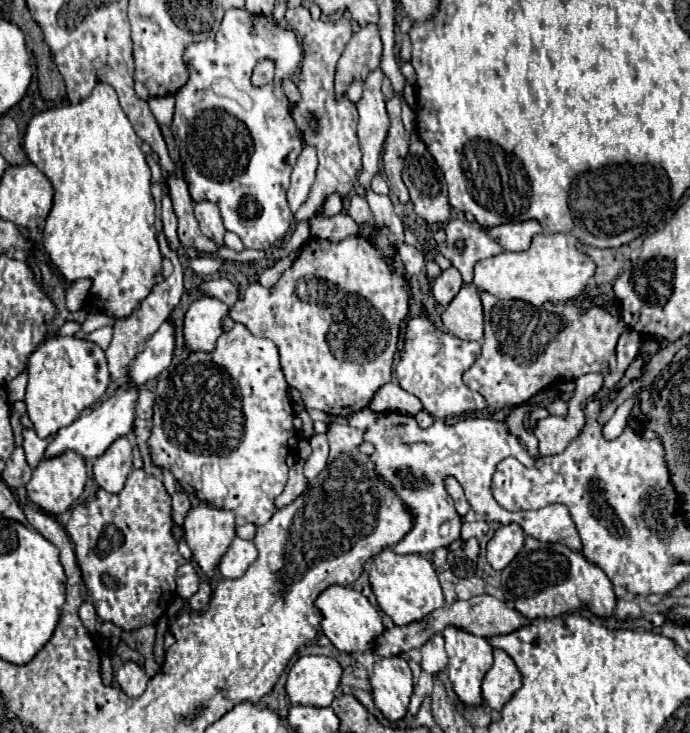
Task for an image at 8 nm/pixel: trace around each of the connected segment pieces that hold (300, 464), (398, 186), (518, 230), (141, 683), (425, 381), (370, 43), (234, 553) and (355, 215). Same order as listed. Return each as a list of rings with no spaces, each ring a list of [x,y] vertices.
[[[300,457],[300,459],[290,467],[290,475],[288,475],[286,489],[284,489],[284,493],[281,493],[275,501],[277,509],[290,505],[290,503],[292,503],[298,495],[302,495],[302,491],[306,489],[308,481],[306,481],[306,477],[304,477],[304,473],[302,473],[302,471],[304,471],[304,463],[306,463],[306,459]]]
[[[394,93],[392,99],[388,99],[386,109],[388,109],[392,125],[390,125],[388,137],[384,141],[384,155],[382,155],[384,173],[386,173],[388,181],[390,181],[390,189],[396,193],[400,203],[408,203],[408,189],[402,183],[402,177],[400,177],[404,157],[408,153],[408,133],[406,133],[406,129],[402,125],[402,119],[400,119],[402,107],[400,107],[400,95],[398,93]]]
[[[522,221],[522,223],[506,223],[488,229],[490,237],[496,239],[504,251],[526,251],[532,243],[532,237],[542,233],[538,221]]]
[[[126,661],[116,671],[116,679],[120,683],[120,689],[128,697],[140,697],[146,691],[146,685],[150,681],[150,677],[144,673],[144,669],[138,663],[134,663],[134,661]]]
[[[410,317],[406,325],[404,349],[396,365],[396,377],[400,387],[416,395],[422,401],[424,409],[438,419],[478,411],[486,407],[486,399],[480,393],[470,391],[462,381],[462,375],[476,363],[478,355],[480,343],[462,341],[454,335],[444,335],[426,317]]]
[[[366,25],[346,45],[336,65],[336,97],[344,95],[352,79],[366,79],[366,75],[380,67],[382,41],[378,25]]]
[[[236,537],[230,543],[230,547],[226,549],[226,553],[220,557],[216,571],[218,571],[218,575],[230,577],[230,579],[242,577],[244,571],[256,561],[256,555],[258,555],[258,551],[252,541],[244,541],[244,539]]]
[[[356,193],[350,197],[348,215],[350,215],[358,225],[366,225],[366,223],[372,225],[372,211],[370,211],[366,199],[360,197],[360,195],[356,195]]]

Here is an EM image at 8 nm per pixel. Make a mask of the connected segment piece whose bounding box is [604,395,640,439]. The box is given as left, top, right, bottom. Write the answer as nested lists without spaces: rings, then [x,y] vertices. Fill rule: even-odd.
[[[634,395],[634,397],[630,397],[630,399],[626,399],[626,401],[616,409],[614,417],[604,425],[604,437],[606,437],[606,439],[614,439],[614,437],[618,437],[618,435],[624,431],[626,419],[628,419],[632,407],[634,407],[638,401],[640,401],[638,395]]]

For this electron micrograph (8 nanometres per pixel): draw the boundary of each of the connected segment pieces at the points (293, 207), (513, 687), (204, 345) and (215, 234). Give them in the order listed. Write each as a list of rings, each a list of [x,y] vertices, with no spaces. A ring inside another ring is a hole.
[[[304,147],[292,171],[292,185],[288,189],[288,205],[292,213],[296,213],[300,205],[306,201],[310,185],[314,183],[316,177],[316,167],[318,167],[318,159],[314,147]]]
[[[494,649],[494,665],[482,681],[484,701],[492,709],[500,711],[504,703],[520,689],[520,685],[522,685],[522,677],[516,663],[510,659],[506,651]]]
[[[208,295],[196,299],[184,317],[184,341],[190,351],[212,351],[222,331],[222,319],[230,313],[226,303]]]
[[[202,201],[202,203],[196,203],[194,205],[194,215],[200,223],[200,231],[204,237],[212,239],[218,247],[224,245],[224,223],[222,223],[222,217],[220,217],[220,211],[214,203],[210,201]]]

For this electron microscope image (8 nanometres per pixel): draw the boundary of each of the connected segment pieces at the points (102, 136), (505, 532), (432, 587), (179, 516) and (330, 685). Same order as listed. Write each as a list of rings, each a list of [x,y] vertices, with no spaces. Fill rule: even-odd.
[[[96,83],[92,95],[76,105],[62,105],[62,107],[54,107],[54,109],[48,109],[48,111],[42,111],[38,115],[34,115],[26,127],[26,133],[24,133],[24,151],[28,155],[28,159],[50,179],[52,187],[54,187],[54,205],[52,205],[52,211],[46,219],[46,227],[44,227],[44,249],[46,253],[50,255],[52,263],[60,269],[60,273],[66,277],[68,283],[72,283],[74,279],[82,279],[82,277],[90,277],[94,283],[92,283],[92,291],[90,295],[94,295],[96,299],[88,301],[88,303],[94,303],[98,305],[104,313],[108,315],[116,315],[118,319],[120,317],[126,317],[130,315],[138,303],[150,293],[150,289],[162,281],[162,277],[158,275],[160,273],[160,265],[162,265],[162,253],[158,249],[158,241],[156,241],[156,233],[154,233],[154,215],[156,215],[156,205],[154,205],[154,197],[150,193],[150,167],[146,163],[146,155],[142,153],[140,149],[142,141],[140,137],[134,133],[132,129],[132,123],[128,121],[128,117],[124,115],[124,111],[120,109],[118,105],[118,97],[116,97],[116,91],[108,85],[108,83]]]
[[[510,523],[502,525],[494,537],[488,541],[486,559],[494,571],[502,571],[522,549],[524,545],[524,531],[520,525]]]
[[[384,549],[374,561],[370,561],[370,585],[378,605],[388,617],[392,617],[396,625],[420,621],[428,613],[444,605],[436,569],[422,555],[396,555],[392,549]]]
[[[176,491],[176,493],[172,495],[172,521],[174,521],[176,527],[182,525],[184,515],[186,515],[188,509],[190,509],[190,499],[188,499],[188,495],[186,495],[184,491]]]
[[[324,655],[300,657],[288,671],[286,693],[292,705],[330,707],[342,679],[342,667],[336,659]]]

